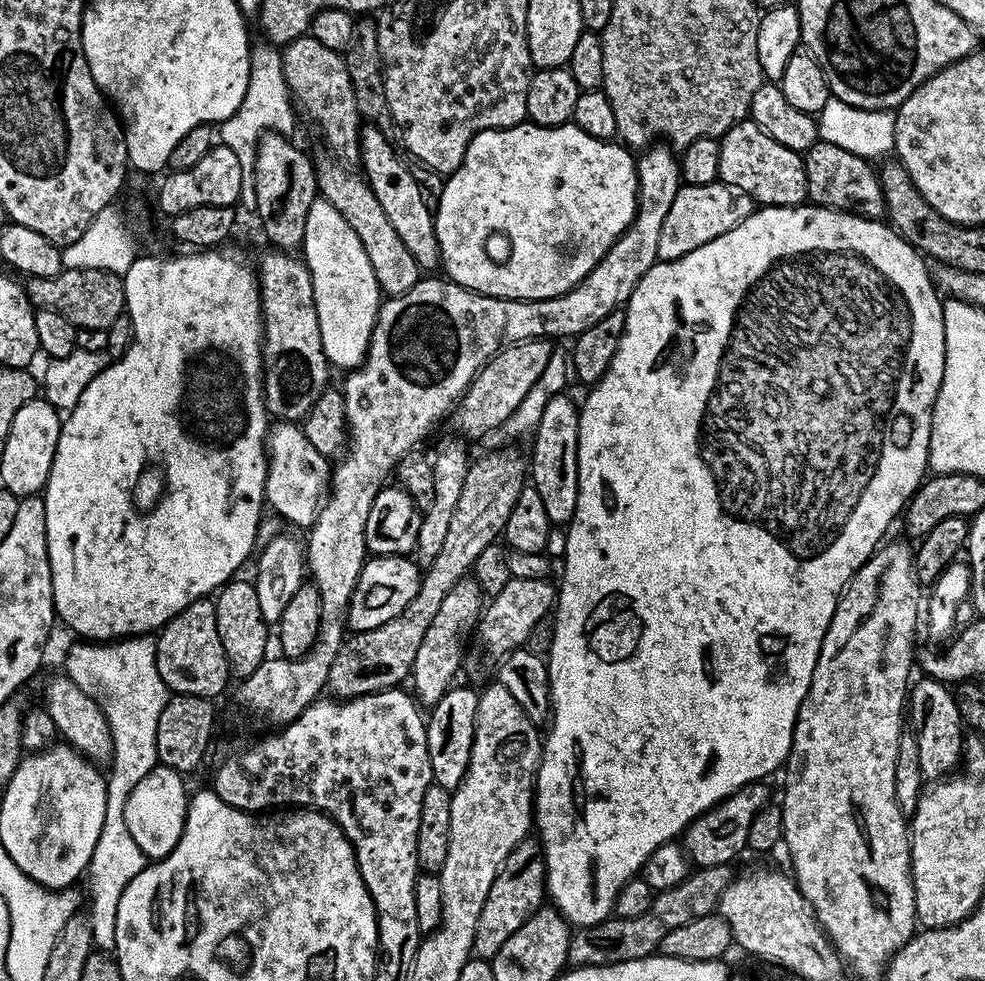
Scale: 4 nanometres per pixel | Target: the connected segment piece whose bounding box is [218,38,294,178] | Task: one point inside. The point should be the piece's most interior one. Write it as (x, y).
(267, 103)

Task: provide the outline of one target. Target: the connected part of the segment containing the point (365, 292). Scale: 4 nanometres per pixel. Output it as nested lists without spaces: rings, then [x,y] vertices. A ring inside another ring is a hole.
[[[317,198],[310,206],[310,214],[306,214],[306,234],[302,245],[302,259],[308,266],[308,273],[314,286],[314,306],[318,314],[318,330],[322,334],[322,350],[326,354],[329,365],[333,369],[351,370],[364,363],[364,355],[368,352],[372,331],[376,325],[376,315],[380,312],[382,293],[374,278],[374,266],[370,266],[370,258],[366,258],[366,250],[362,250],[362,238],[354,234],[354,229],[330,202]]]

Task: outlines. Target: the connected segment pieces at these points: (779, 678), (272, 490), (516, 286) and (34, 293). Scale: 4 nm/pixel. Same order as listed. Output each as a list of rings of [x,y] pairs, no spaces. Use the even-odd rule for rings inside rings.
[[[811,202],[791,206],[757,207],[738,226],[734,226],[734,230],[726,230],[726,234],[706,242],[706,246],[698,246],[698,250],[690,250],[690,254],[682,254],[682,258],[677,260],[660,260],[653,268],[646,270],[646,274],[642,274],[642,282],[638,282],[634,294],[628,300],[624,317],[626,326],[622,342],[614,354],[614,362],[606,370],[604,377],[589,391],[592,393],[585,398],[584,404],[582,400],[580,408],[578,502],[572,519],[566,525],[568,537],[564,540],[564,573],[561,574],[560,580],[558,579],[552,645],[546,657],[548,689],[552,699],[550,713],[552,729],[549,730],[548,736],[546,732],[540,767],[534,781],[534,828],[535,831],[540,831],[538,840],[542,845],[546,865],[546,892],[551,903],[555,905],[560,915],[567,919],[569,925],[580,928],[600,924],[613,915],[618,890],[622,890],[624,883],[633,879],[643,869],[646,858],[650,858],[650,854],[654,854],[658,846],[675,841],[703,812],[710,810],[721,800],[727,800],[738,789],[768,778],[764,776],[770,775],[779,764],[781,767],[787,761],[788,752],[792,749],[792,735],[798,710],[808,693],[820,647],[826,638],[826,630],[834,618],[840,594],[848,587],[854,573],[867,562],[877,548],[881,547],[885,539],[883,536],[887,534],[892,519],[895,516],[897,519],[903,513],[912,495],[926,479],[926,473],[929,471],[932,407],[936,405],[938,390],[942,386],[946,358],[942,296],[932,282],[932,274],[925,257],[917,252],[915,246],[902,239],[900,233],[883,219],[871,220],[854,212],[824,208]]]
[[[276,422],[269,427],[266,455],[268,473],[264,482],[264,499],[267,507],[273,508],[281,521],[289,520],[301,530],[311,528],[330,484],[329,461],[310,446],[303,427],[296,422]]]
[[[525,122],[523,124],[515,124],[513,128],[487,128],[485,132],[478,132],[472,137],[472,141],[468,143],[466,154],[462,158],[462,162],[458,166],[458,170],[454,170],[444,181],[444,189],[442,194],[435,201],[434,215],[436,218],[436,237],[438,238],[438,246],[440,247],[440,262],[447,279],[453,280],[455,284],[460,284],[463,288],[469,288],[471,292],[481,292],[483,296],[497,296],[503,300],[545,300],[546,298],[554,298],[569,292],[578,282],[582,282],[582,278],[586,278],[586,274],[590,274],[590,270],[594,270],[594,266],[606,254],[606,250],[610,250],[610,246],[614,246],[614,242],[620,237],[630,226],[630,222],[636,213],[636,160],[633,153],[629,151],[623,143],[613,142],[612,140],[599,140],[590,134],[586,134],[581,128],[576,127],[575,123],[560,124],[556,128],[547,128],[541,124]]]
[[[65,268],[50,278],[29,276],[23,281],[23,285],[33,309],[45,308],[62,314],[62,318],[66,318],[77,329],[108,329],[119,316],[125,315],[126,312],[124,277],[118,273],[96,269]]]

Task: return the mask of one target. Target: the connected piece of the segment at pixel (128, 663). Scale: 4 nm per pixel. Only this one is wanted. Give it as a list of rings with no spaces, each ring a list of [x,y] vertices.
[[[153,635],[127,637],[119,641],[76,643],[80,644],[72,644],[68,648],[63,671],[98,704],[109,724],[109,734],[113,736],[112,773],[109,771],[106,776],[106,818],[102,822],[102,834],[98,834],[92,860],[86,869],[88,896],[92,899],[92,942],[97,949],[112,950],[116,946],[118,902],[128,883],[146,867],[145,854],[126,828],[123,810],[134,786],[158,764],[158,718],[162,718],[170,691],[158,674],[155,657],[157,642]]]

